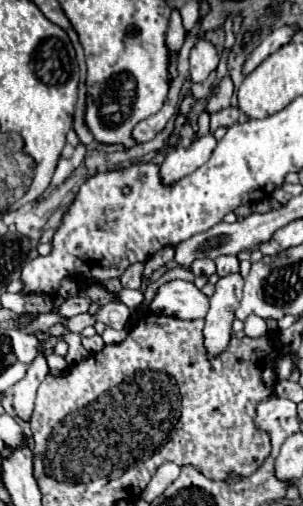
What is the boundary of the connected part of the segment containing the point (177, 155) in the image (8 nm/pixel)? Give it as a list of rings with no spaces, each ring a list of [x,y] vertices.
[[[212,134],[198,138],[188,148],[174,148],[166,154],[162,166],[160,166],[160,178],[164,186],[174,186],[184,176],[192,174],[196,168],[208,162],[212,150],[216,148],[216,140]]]

